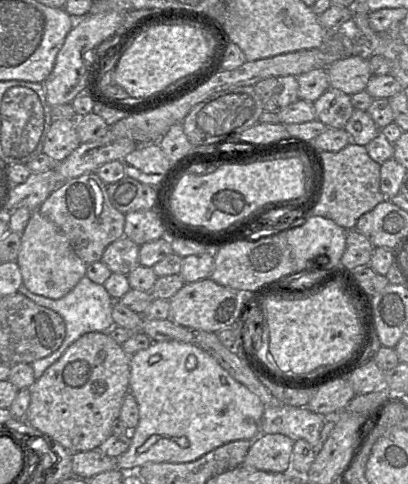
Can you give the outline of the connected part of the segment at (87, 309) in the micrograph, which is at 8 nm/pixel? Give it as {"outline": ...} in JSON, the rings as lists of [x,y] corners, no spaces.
{"outline":[[[86,275],[80,279],[69,293],[60,299],[51,299],[34,294],[23,285],[20,286],[18,292],[36,304],[58,313],[63,318],[66,325],[66,335],[61,346],[49,356],[31,363],[36,380],[40,378],[45,370],[57,361],[66,349],[82,335],[89,332],[108,332],[115,325],[112,317],[114,299],[109,295],[102,284],[94,283]]]}

